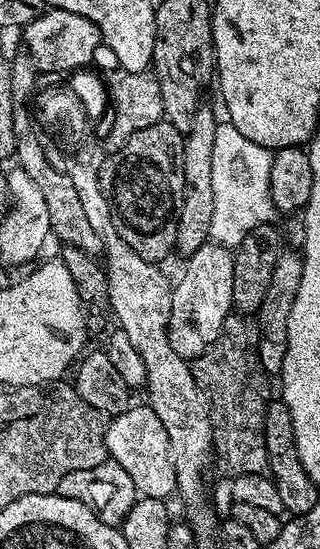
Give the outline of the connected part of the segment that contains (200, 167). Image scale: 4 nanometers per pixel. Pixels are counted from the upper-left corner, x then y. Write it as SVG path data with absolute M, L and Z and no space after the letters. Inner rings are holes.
M206 109L195 113L191 129L184 132L183 145L183 205L177 226L176 254L188 257L204 243L210 242L211 212L215 209L215 193L211 189L211 152L215 150L215 129L219 119Z

